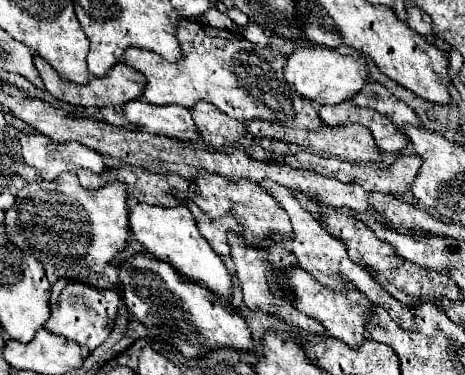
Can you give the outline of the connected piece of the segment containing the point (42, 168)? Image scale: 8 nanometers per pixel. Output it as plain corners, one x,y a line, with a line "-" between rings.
19,132
19,142
23,160
33,166
43,180
55,180
61,172
67,170
75,172
79,168
87,168
95,174
101,174
107,168
95,150
79,142
59,144
49,136
25,132

